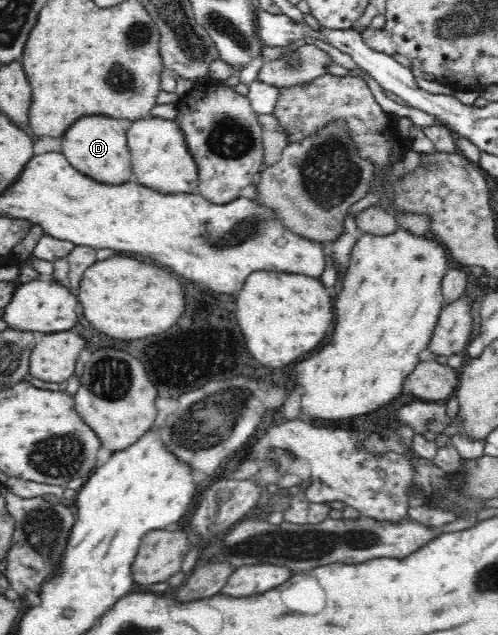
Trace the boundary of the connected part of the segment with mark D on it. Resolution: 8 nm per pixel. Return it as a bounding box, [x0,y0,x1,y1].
[62,116,133,184]

